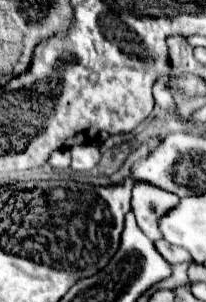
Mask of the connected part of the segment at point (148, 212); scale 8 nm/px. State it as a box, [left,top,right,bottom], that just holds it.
[132,182,180,240]

